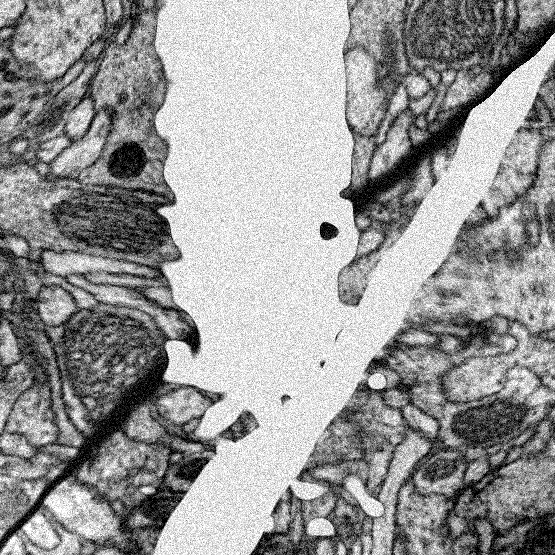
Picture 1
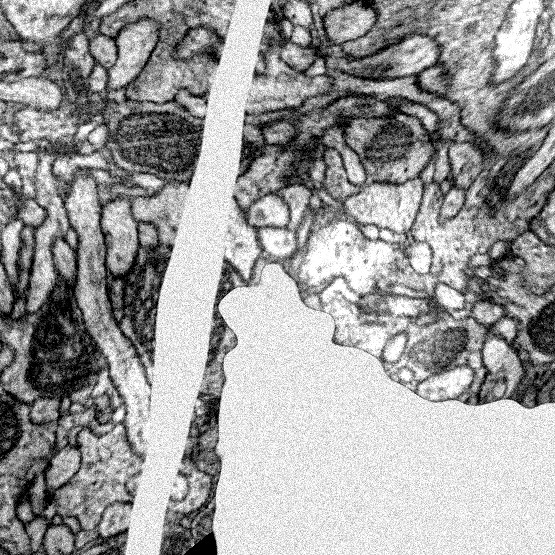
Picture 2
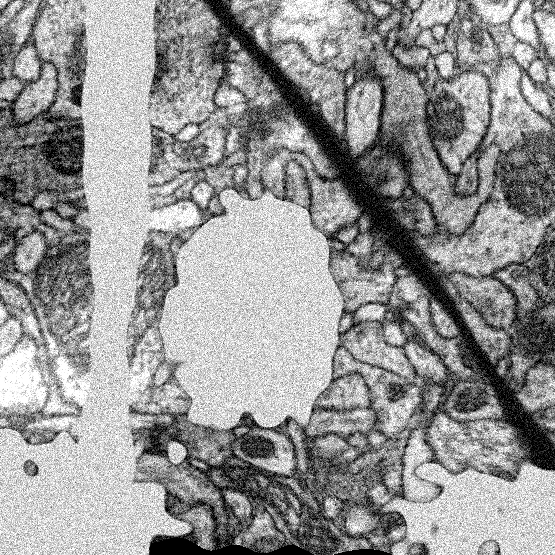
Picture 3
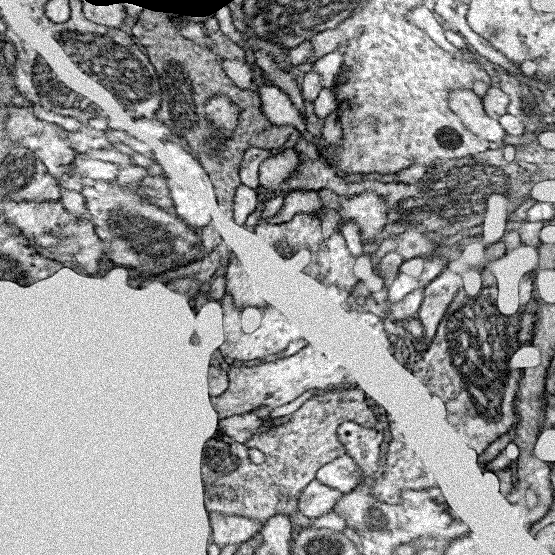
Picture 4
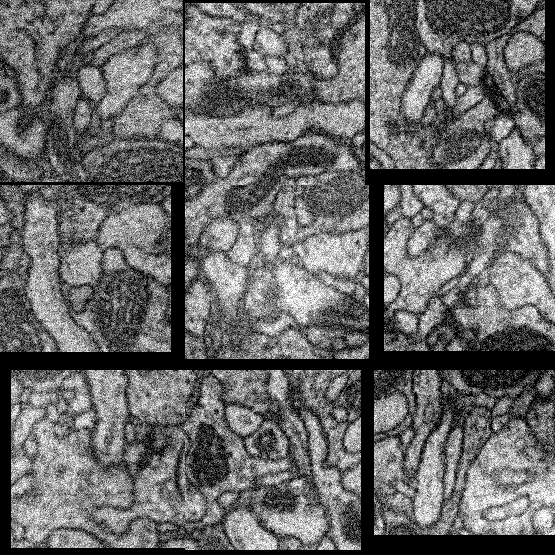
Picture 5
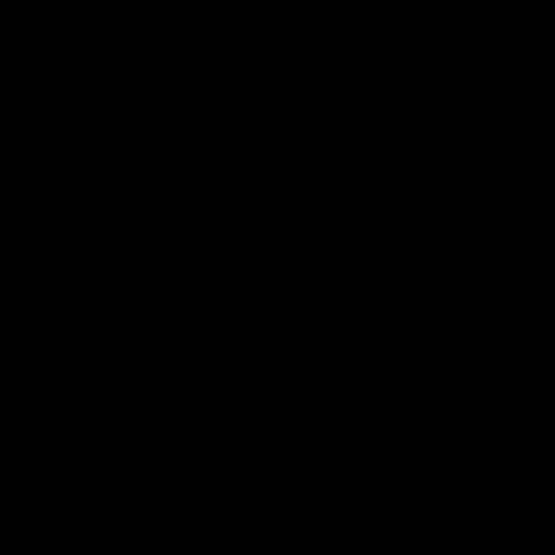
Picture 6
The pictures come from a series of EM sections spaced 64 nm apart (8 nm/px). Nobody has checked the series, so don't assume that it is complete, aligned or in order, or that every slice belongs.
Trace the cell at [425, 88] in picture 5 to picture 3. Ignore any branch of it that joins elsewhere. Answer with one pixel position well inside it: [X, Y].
[365, 99]

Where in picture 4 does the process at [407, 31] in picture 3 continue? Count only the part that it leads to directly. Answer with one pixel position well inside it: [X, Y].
[89, 139]

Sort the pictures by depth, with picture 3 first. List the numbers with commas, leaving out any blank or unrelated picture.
3, 1, 4, 2, 5

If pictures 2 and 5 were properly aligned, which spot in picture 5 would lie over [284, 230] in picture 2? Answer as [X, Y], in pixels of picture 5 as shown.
[226, 259]

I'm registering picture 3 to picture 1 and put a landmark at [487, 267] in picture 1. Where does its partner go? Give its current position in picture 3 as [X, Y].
[431, 228]

